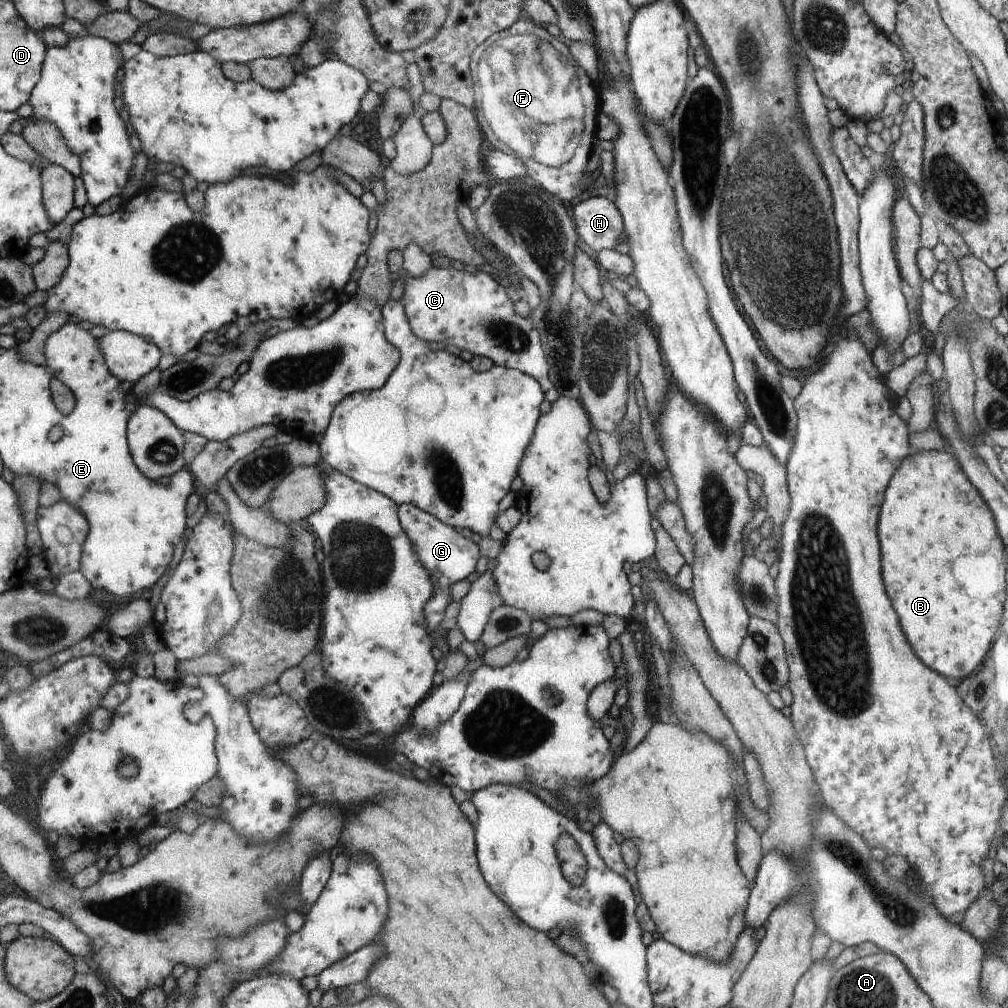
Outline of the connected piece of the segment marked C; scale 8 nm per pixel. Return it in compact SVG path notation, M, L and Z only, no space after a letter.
M431 266L421 276L413 277L408 273L405 277L401 297L402 308L414 336L427 342L440 342L448 349L467 357L481 356L489 358L495 365L519 370L540 383L546 400L552 402L561 395L550 380L549 366L539 332L529 318L522 318L514 312L514 304L506 294L506 285L501 279L492 273L478 270L471 274L466 270L457 270L453 266L448 268Z

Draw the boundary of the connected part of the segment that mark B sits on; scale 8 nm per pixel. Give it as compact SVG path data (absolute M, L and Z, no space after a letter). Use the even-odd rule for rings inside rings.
M949 449L938 451L917 451L911 452L906 456L906 460L900 464L898 472L894 474L894 478L890 480L886 494L884 494L884 504L880 506L880 520L878 520L878 536L880 536L880 548L882 548L882 576L884 576L884 586L886 586L886 594L898 614L900 626L908 638L908 642L912 644L916 656L926 662L926 666L930 666L932 670L936 670L938 674L946 676L946 678L956 678L958 682L975 673L974 668L978 668L978 664L982 663L986 654L990 650L995 639L996 630L1000 626L1000 621L1004 610L1002 602L1007 598L1005 572L1007 569L1006 550L1004 543L1000 538L996 520L992 514L988 503L982 498L978 489L970 482L970 479L963 473L958 462L956 462L953 454ZM960 562L960 582L954 576L954 564Z

